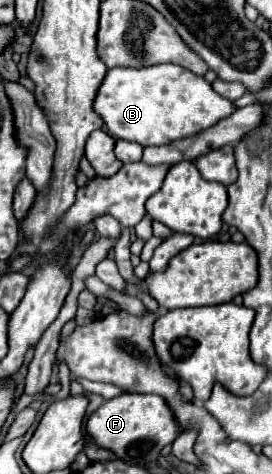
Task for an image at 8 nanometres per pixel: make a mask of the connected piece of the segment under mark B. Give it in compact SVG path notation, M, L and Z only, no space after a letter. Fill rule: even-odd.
M178 64L110 68L96 92L92 108L106 122L110 136L138 142L140 146L160 146L192 136L236 110L234 104L218 96L202 76Z

